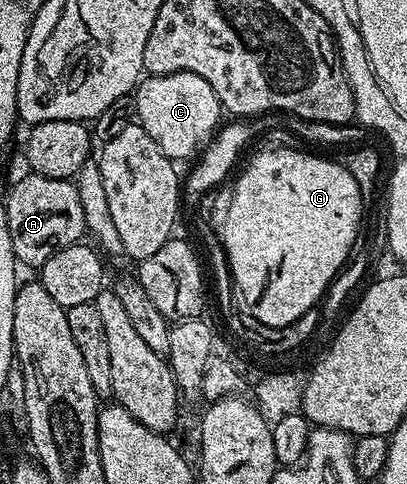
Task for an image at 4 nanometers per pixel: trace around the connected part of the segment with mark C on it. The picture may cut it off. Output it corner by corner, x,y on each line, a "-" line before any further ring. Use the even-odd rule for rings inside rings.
194,72
154,74
145,77
134,91
135,121
162,153
173,160
195,159
213,141
222,122
220,114
222,107
214,88
202,76
194,76

